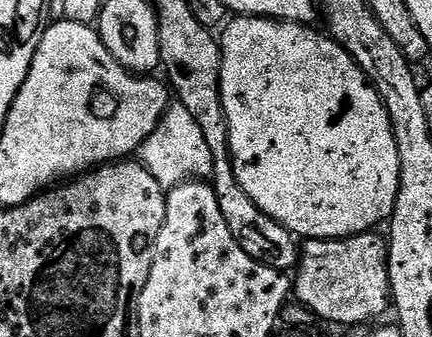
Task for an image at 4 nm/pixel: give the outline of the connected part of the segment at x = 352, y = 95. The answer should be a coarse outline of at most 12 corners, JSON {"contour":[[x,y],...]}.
{"contour":[[237,16],[243,192],[294,235],[392,215],[399,148],[328,33]]}

